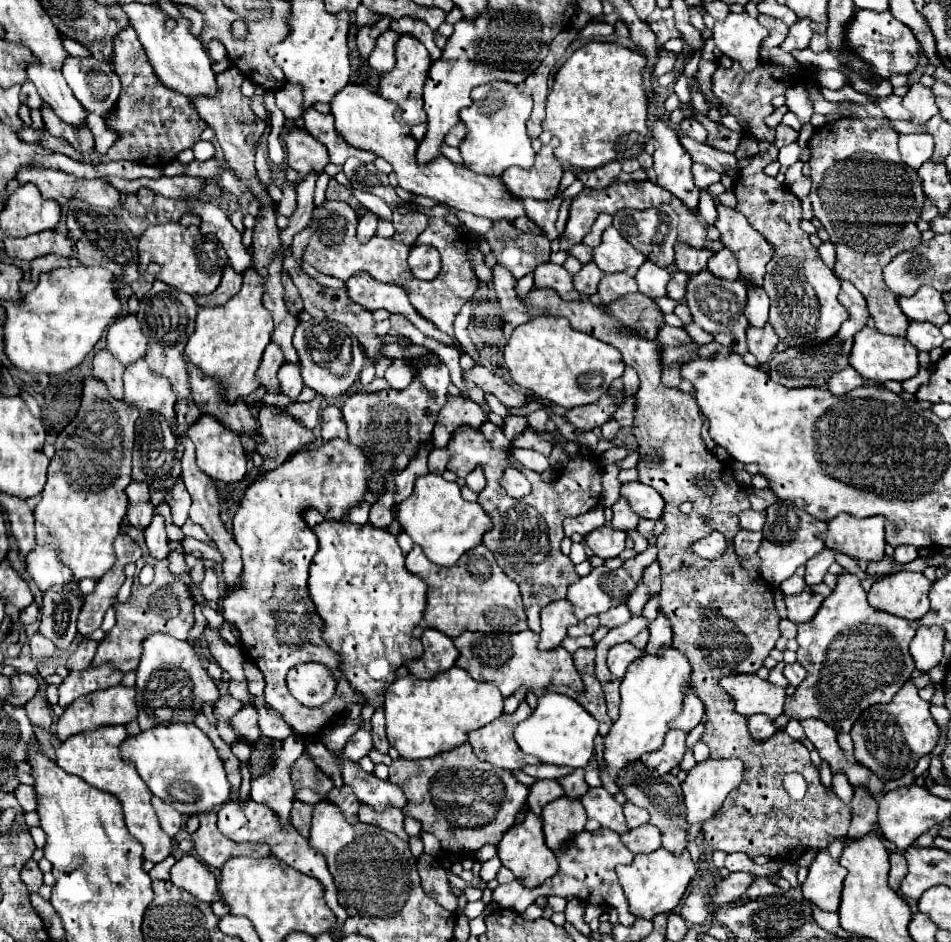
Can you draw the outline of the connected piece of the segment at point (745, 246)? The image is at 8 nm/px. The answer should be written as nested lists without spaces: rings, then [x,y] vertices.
[[[717,206],[717,230],[721,232],[721,242],[727,246],[739,266],[739,282],[755,282],[755,286],[763,286],[765,266],[773,258],[773,246],[747,222],[743,214],[733,208]]]

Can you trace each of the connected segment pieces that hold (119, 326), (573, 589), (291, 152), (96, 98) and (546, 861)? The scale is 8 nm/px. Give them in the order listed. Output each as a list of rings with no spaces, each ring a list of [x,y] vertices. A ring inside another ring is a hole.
[[[129,314],[111,324],[107,332],[107,350],[123,364],[129,366],[145,356],[147,338],[141,332],[139,320]]]
[[[601,566],[593,568],[589,576],[571,584],[567,600],[573,604],[575,618],[585,620],[591,614],[601,614],[613,606],[625,604],[633,590],[635,582],[629,578],[625,568],[609,570]]]
[[[295,128],[287,132],[283,136],[283,144],[287,150],[287,162],[297,172],[297,182],[301,182],[311,172],[323,174],[325,166],[329,164],[325,146],[305,130]]]
[[[69,56],[63,66],[63,76],[85,110],[99,114],[101,118],[107,118],[115,110],[121,80],[111,64],[95,58]]]
[[[527,812],[525,820],[521,824],[515,824],[505,832],[503,840],[497,844],[497,850],[499,850],[499,858],[501,858],[503,866],[509,868],[525,888],[535,888],[535,886],[543,884],[547,878],[555,876],[559,870],[557,856],[553,854],[553,850],[549,850],[549,846],[545,846],[541,818],[533,816],[531,812]]]

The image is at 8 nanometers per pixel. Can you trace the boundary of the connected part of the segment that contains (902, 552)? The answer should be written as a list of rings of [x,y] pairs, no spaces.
[[[899,546],[899,548],[895,548],[893,560],[897,564],[907,564],[907,562],[911,562],[915,558],[919,558],[919,554],[917,554],[917,550],[913,546]]]

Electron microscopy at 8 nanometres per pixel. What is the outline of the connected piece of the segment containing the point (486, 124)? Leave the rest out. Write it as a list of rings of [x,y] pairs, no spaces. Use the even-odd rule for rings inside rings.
[[[489,82],[471,92],[473,104],[461,110],[461,122],[467,126],[467,138],[459,146],[465,168],[475,174],[499,176],[509,166],[529,168],[535,162],[531,138],[527,136],[525,122],[529,120],[533,100],[521,90],[521,86],[507,82]]]

